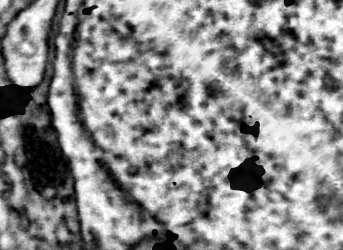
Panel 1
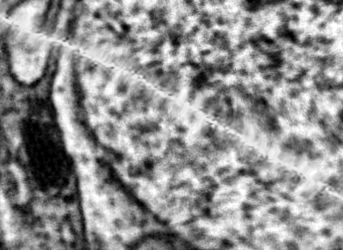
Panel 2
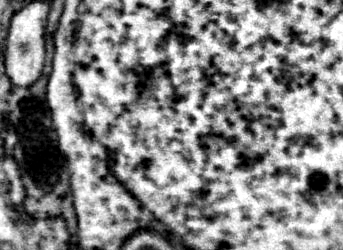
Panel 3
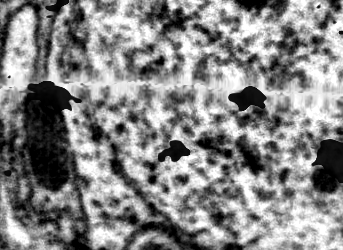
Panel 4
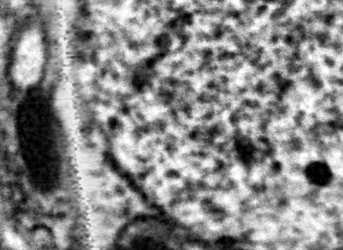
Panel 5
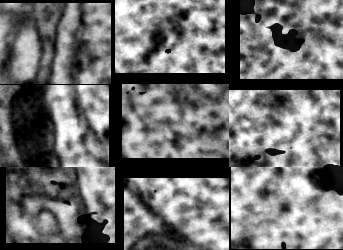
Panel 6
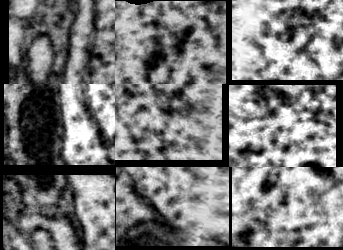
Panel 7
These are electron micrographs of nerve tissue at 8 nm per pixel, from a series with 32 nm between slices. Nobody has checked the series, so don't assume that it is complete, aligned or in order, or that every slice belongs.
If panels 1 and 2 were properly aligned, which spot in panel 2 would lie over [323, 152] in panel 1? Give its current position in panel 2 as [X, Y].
[327, 160]

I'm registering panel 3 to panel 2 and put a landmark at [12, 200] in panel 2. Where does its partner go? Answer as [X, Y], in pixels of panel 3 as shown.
[5, 199]

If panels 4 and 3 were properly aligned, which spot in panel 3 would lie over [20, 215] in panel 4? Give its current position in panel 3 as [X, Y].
[13, 215]

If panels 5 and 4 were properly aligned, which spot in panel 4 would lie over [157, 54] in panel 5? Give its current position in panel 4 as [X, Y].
[150, 61]

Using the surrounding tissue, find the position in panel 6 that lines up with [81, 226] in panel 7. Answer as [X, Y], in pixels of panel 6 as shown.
[85, 205]

